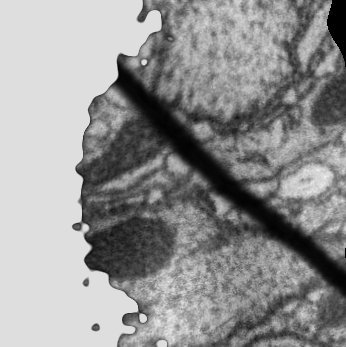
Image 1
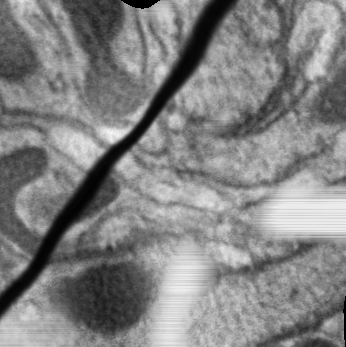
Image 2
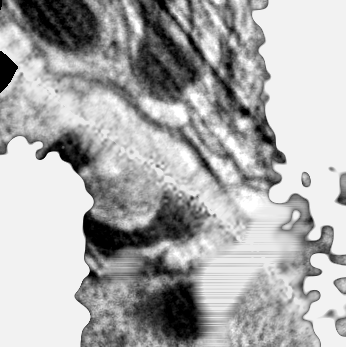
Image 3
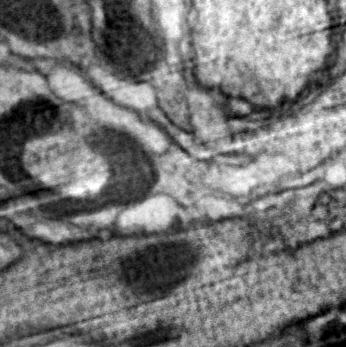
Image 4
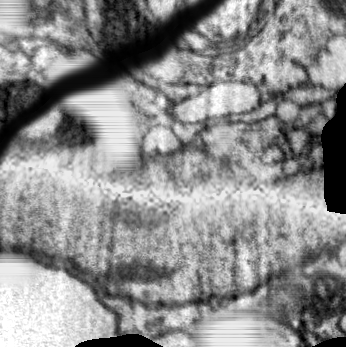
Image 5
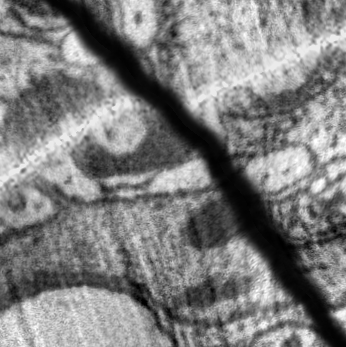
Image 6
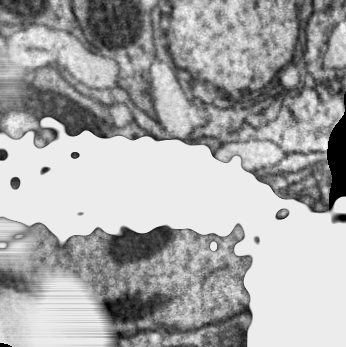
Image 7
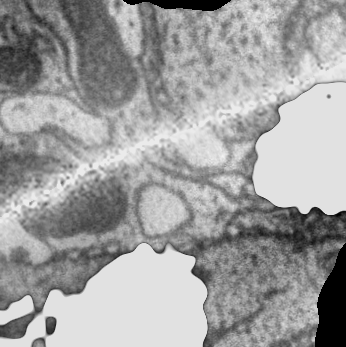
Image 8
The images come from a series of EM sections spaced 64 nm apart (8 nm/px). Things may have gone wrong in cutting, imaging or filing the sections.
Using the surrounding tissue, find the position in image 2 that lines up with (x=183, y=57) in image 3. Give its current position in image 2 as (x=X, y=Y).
(x=134, y=84)

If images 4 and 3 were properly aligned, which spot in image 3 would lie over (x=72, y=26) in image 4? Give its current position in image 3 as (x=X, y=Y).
(x=111, y=41)

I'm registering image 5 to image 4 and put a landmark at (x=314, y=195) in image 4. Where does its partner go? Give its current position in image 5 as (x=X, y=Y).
(x=268, y=133)

